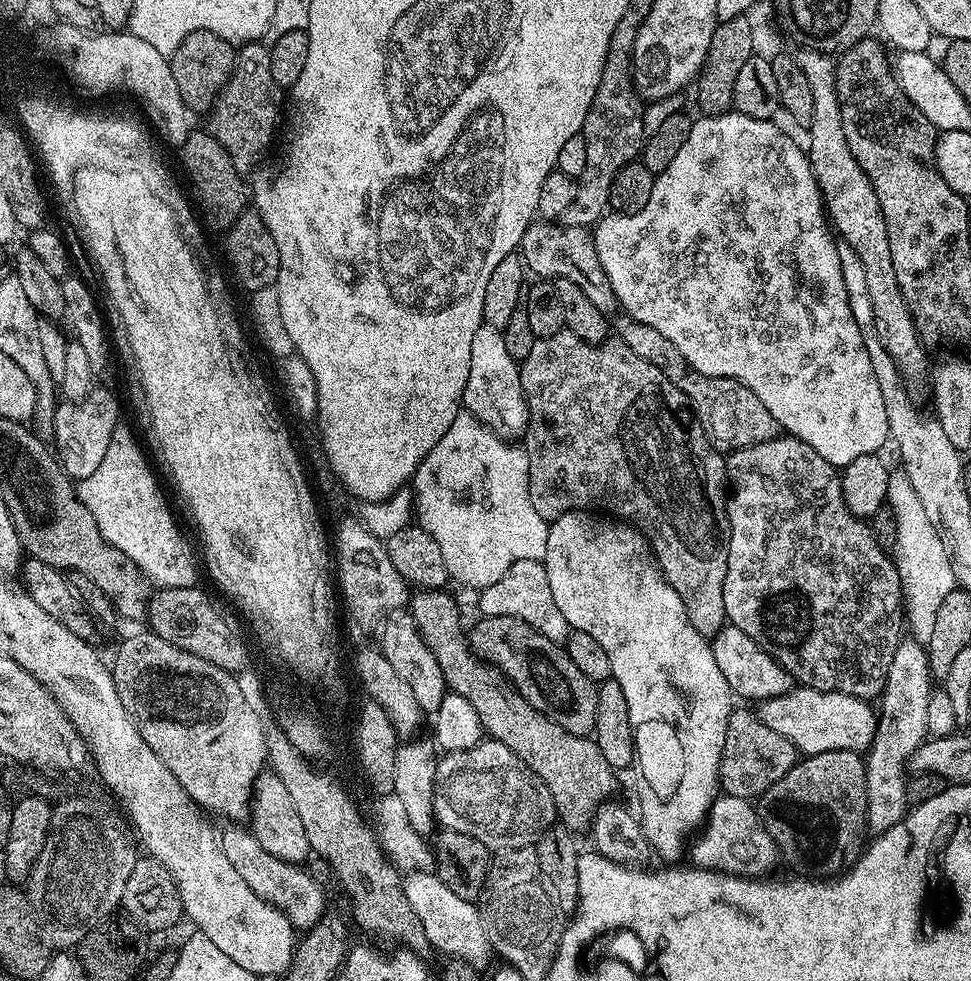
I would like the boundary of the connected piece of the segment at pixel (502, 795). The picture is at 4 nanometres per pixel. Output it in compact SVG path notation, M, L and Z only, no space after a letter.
M491 738L481 739L480 743L475 744L471 750L462 750L461 752L444 752L436 761L436 777L433 784L433 804L432 812L435 816L435 823L441 829L449 832L461 832L462 834L470 834L470 838L478 838L478 842L482 842L490 850L503 850L505 848L526 848L535 845L540 839L540 835L547 832L549 828L557 823L558 817L556 807L554 806L554 798L550 798L550 790L533 774L525 764L516 757L506 746L502 746L502 742Z

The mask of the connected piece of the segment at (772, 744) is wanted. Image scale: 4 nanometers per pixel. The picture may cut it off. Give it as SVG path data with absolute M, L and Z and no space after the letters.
M733 710L726 726L726 746L722 746L720 792L743 800L759 798L797 762L798 753L795 746L782 738L782 734L774 734L774 730L762 723L755 711Z

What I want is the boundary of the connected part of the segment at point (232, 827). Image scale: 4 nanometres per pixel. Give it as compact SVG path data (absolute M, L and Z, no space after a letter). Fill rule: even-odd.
M228 822L223 825L224 829L219 829L218 835L222 854L234 865L234 870L258 898L270 902L292 923L297 930L309 930L325 914L324 892L320 889L320 884L305 869L298 864L287 864L282 862L282 858L274 858L274 854L269 854L262 846L258 846L258 838L252 836L247 827L236 822Z

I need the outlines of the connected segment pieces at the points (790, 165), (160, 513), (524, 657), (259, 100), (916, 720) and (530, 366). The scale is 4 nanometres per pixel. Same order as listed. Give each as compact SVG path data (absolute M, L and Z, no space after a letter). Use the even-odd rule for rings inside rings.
M735 110L724 116L701 115L699 119L693 123L690 138L686 138L686 142L678 149L678 155L670 162L670 166L666 166L666 170L655 177L645 208L629 216L605 214L600 217L600 223L595 225L592 241L598 250L598 262L602 262L602 270L616 295L617 305L632 320L654 326L658 334L674 342L678 354L682 354L682 358L686 358L688 365L698 370L698 374L730 378L758 394L762 406L774 414L787 435L798 437L806 442L806 446L814 446L814 450L818 450L818 454L822 454L822 458L826 458L826 462L833 464L837 470L854 462L854 458L862 458L862 454L879 453L880 447L884 443L887 445L890 440L886 406L882 403L878 378L874 378L870 354L866 354L862 330L858 322L854 322L854 314L850 310L850 298L846 294L846 282L842 282L842 266L838 262L837 241L830 231L830 221L807 151L801 145L799 148L772 120L750 118Z
M124 426L117 427L110 450L106 450L106 458L102 458L98 470L94 470L90 478L79 481L78 495L86 510L94 514L102 538L106 538L110 546L118 546L157 589L197 587L192 548L184 541L172 517L168 500L160 493L160 484L143 450Z
M480 616L477 621L477 624L473 628L469 627L466 632L472 653L480 660L494 665L520 691L522 698L526 698L526 702L534 706L534 710L558 722L562 730L570 730L570 734L591 737L594 733L594 718L598 714L597 681L586 678L586 674L582 674L582 670L578 670L578 666L570 662L568 653L561 645L550 642L550 638L538 634L538 630L526 626L526 622L509 616Z
M264 42L239 45L234 70L206 116L207 131L218 142L222 142L226 154L230 154L241 174L251 173L263 161L260 159L271 146L276 123L280 120L282 90L278 82L274 82L274 74L270 71L268 50L269 45Z
M911 638L901 639L881 692L875 738L866 754L867 822L873 835L897 825L909 809L908 765L928 736L927 707L932 693L927 649Z
M559 330L549 336L541 335L532 345L526 359L519 361L520 381L528 407L528 426L524 429L522 447L530 462L528 475L528 489L530 502L539 516L546 521L557 520L562 514L577 510L603 510L609 517L619 518L631 527L637 528L644 539L652 547L652 555L656 557L660 571L674 586L678 598L682 598L682 606L686 606L686 614L690 618L690 626L698 630L703 636L713 637L721 628L725 627L728 615L726 606L722 602L722 586L726 582L726 562L728 561L728 505L726 503L726 460L721 453L713 448L704 427L696 419L686 394L658 370L646 358L638 358L630 346L619 342L605 342L602 344L587 344L582 342L572 332Z

